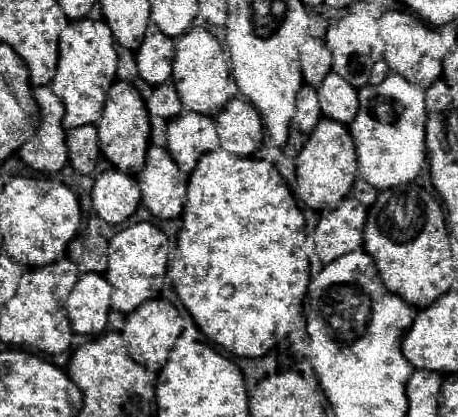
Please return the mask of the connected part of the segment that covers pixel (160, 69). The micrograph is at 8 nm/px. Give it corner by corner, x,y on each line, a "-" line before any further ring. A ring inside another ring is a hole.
149,25
145,37
135,55
141,79
149,85
159,85
171,73
175,45
169,37
165,37
155,25

